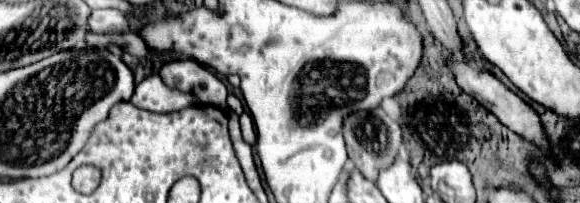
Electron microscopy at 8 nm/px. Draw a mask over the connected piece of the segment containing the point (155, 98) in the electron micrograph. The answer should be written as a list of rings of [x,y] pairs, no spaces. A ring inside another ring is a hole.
[[[155,73],[145,77],[135,88],[131,96],[131,104],[149,112],[179,112],[187,106],[197,106],[199,100],[191,92],[183,92],[167,86],[161,77]]]

